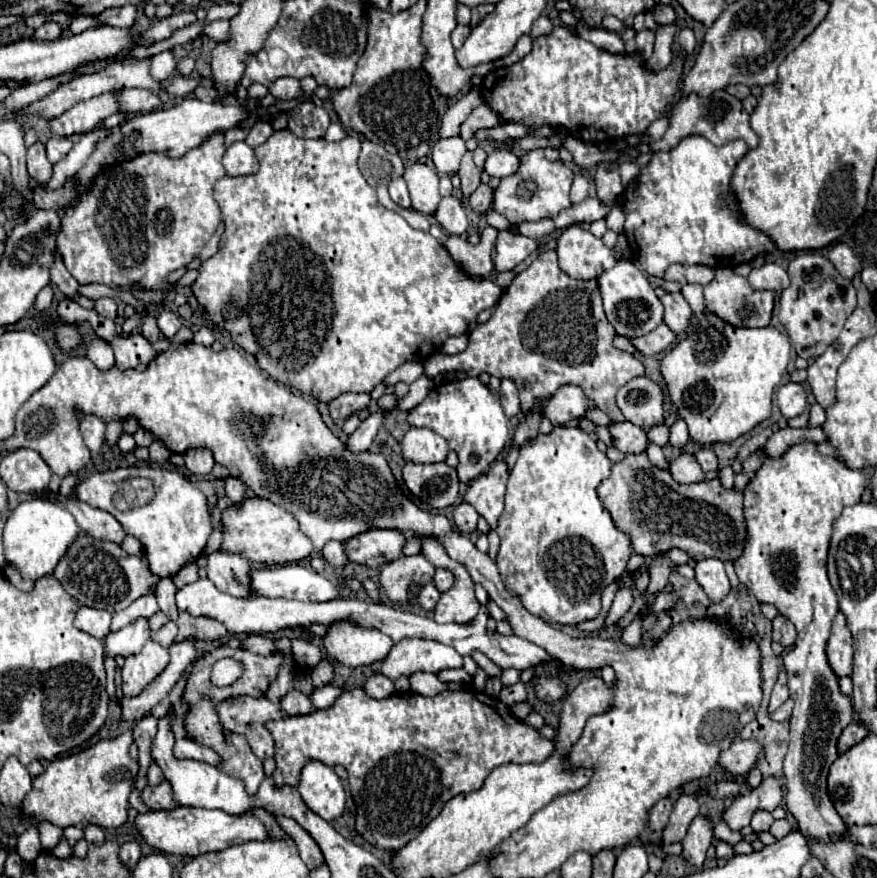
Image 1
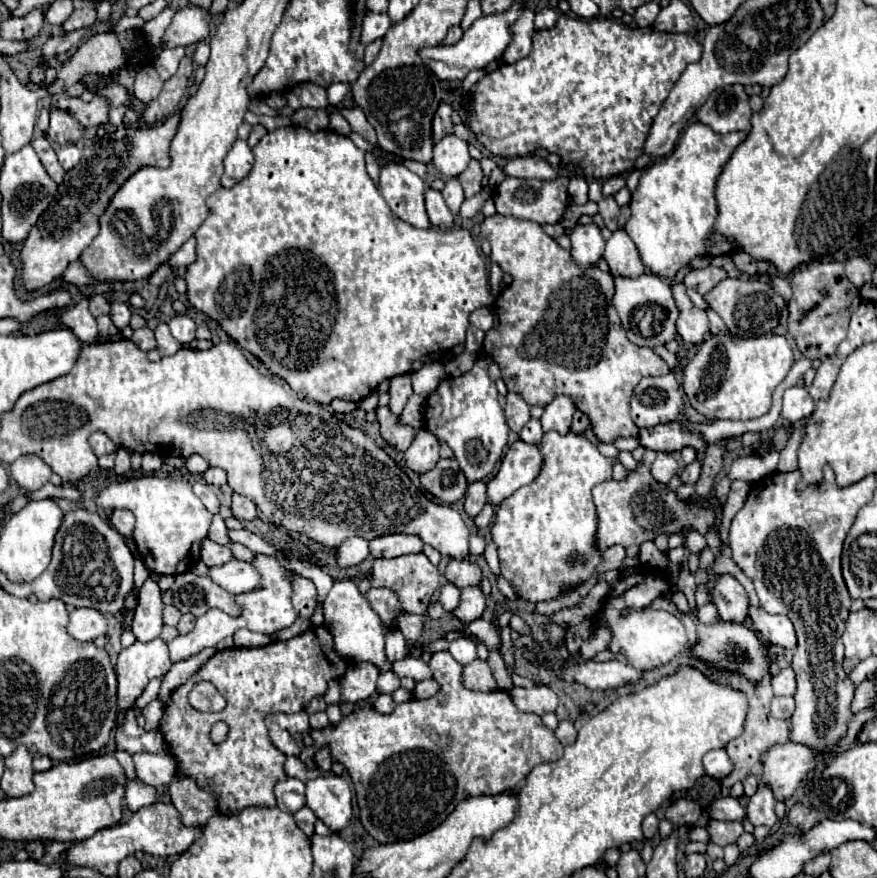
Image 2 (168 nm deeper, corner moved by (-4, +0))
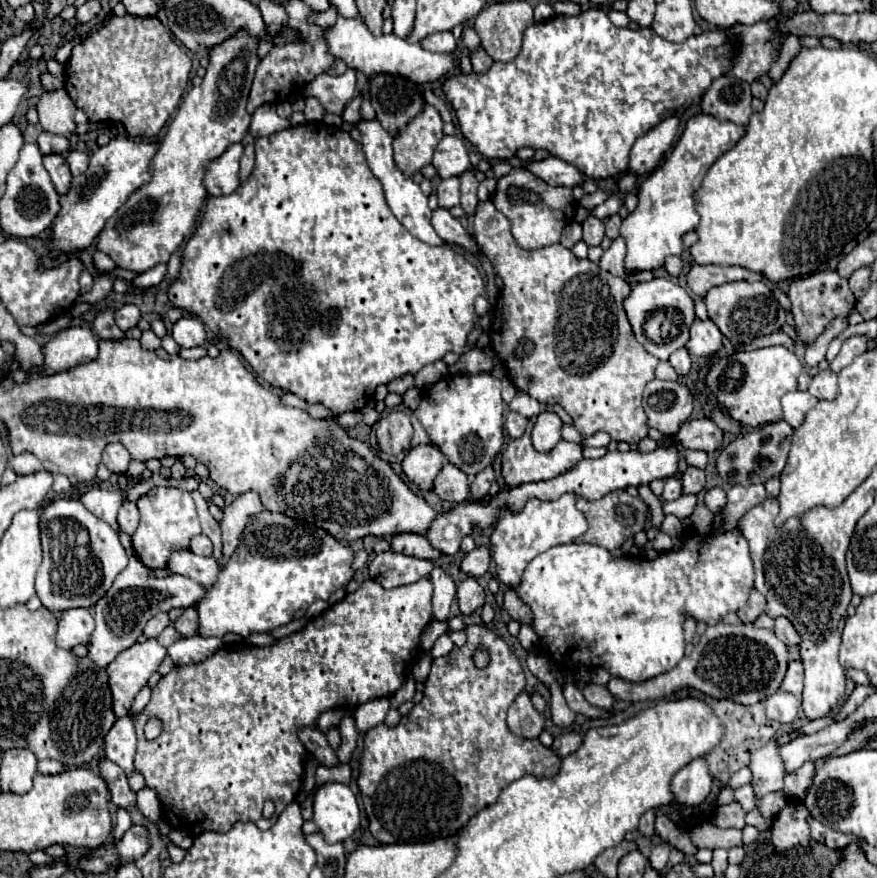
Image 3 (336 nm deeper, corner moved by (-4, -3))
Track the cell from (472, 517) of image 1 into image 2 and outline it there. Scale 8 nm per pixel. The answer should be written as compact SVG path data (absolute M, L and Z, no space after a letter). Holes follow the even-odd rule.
M472 482L468 484L468 490L466 490L466 500L464 500L464 510L468 512L468 516L476 516L482 506L486 504L486 482Z

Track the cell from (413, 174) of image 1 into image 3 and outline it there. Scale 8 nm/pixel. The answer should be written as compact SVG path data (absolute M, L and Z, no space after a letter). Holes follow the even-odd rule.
M438 207L434 213L432 213L432 227L434 231L450 245L460 245L472 253L480 253L474 237L470 237L466 233L466 229L462 227L462 223L448 211L448 209L442 209Z

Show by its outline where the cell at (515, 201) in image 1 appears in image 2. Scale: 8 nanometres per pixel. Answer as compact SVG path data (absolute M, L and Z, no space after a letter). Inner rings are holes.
M510 176L496 188L494 204L498 214L512 216L518 220L532 220L538 224L556 224L560 222L568 206L568 178L558 180L512 180Z

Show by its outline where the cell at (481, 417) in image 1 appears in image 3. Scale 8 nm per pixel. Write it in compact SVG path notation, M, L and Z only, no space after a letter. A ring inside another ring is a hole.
M488 373L440 379L422 395L414 413L444 457L468 477L474 477L490 467L502 449L504 401L500 397L500 381Z

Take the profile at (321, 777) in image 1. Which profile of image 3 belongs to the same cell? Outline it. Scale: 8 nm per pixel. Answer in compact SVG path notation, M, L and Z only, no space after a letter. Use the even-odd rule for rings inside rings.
M324 783L316 787L312 805L314 823L328 843L348 839L360 825L360 809L348 785Z

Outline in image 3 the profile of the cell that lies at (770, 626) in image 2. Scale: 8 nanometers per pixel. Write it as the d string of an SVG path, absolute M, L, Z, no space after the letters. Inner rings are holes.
M778 617L774 623L774 633L780 641L784 641L788 647L794 647L800 643L800 635L796 633L796 629L792 627L792 623L786 617Z

